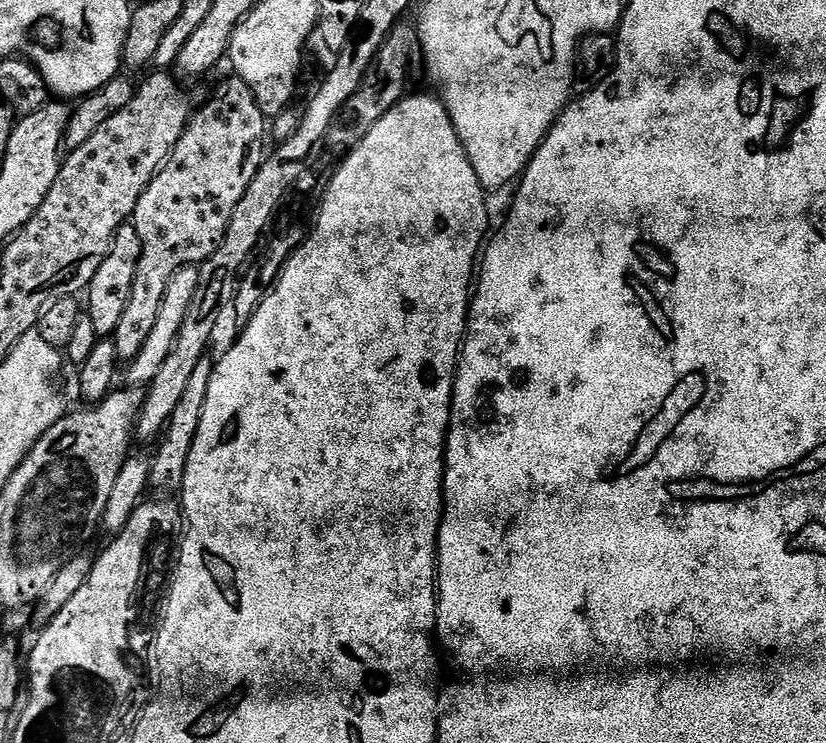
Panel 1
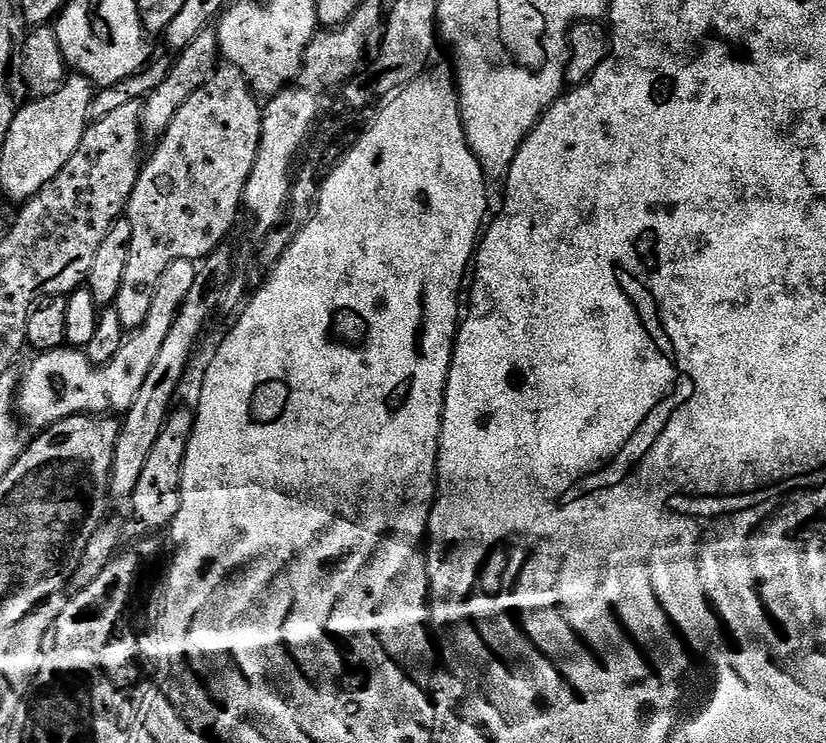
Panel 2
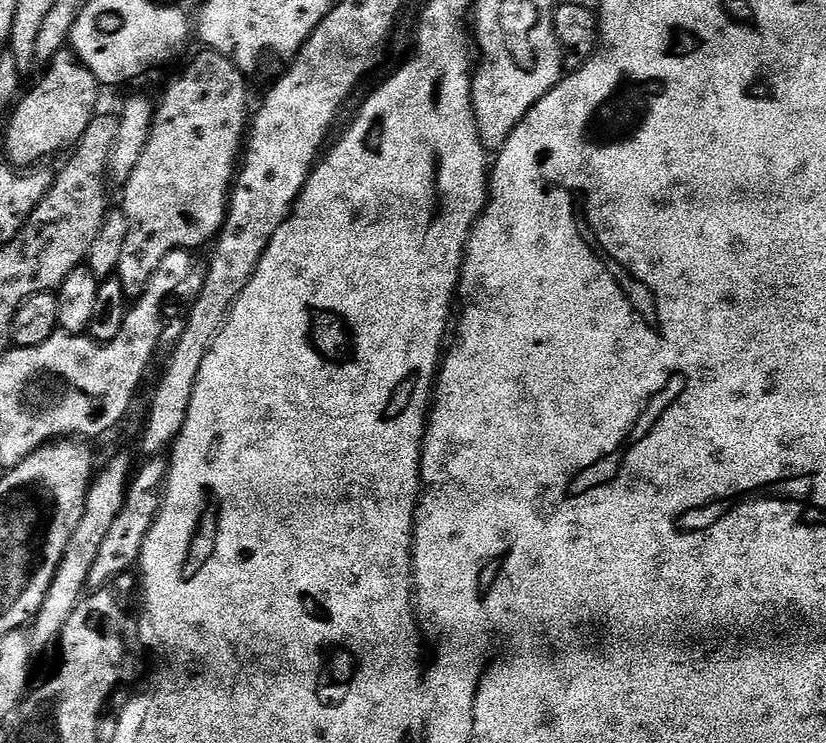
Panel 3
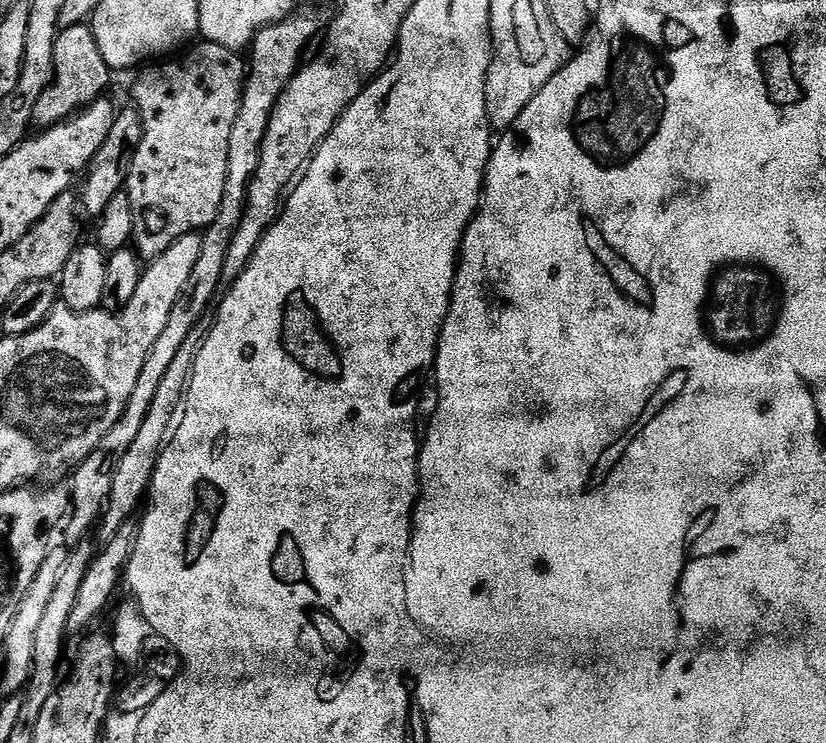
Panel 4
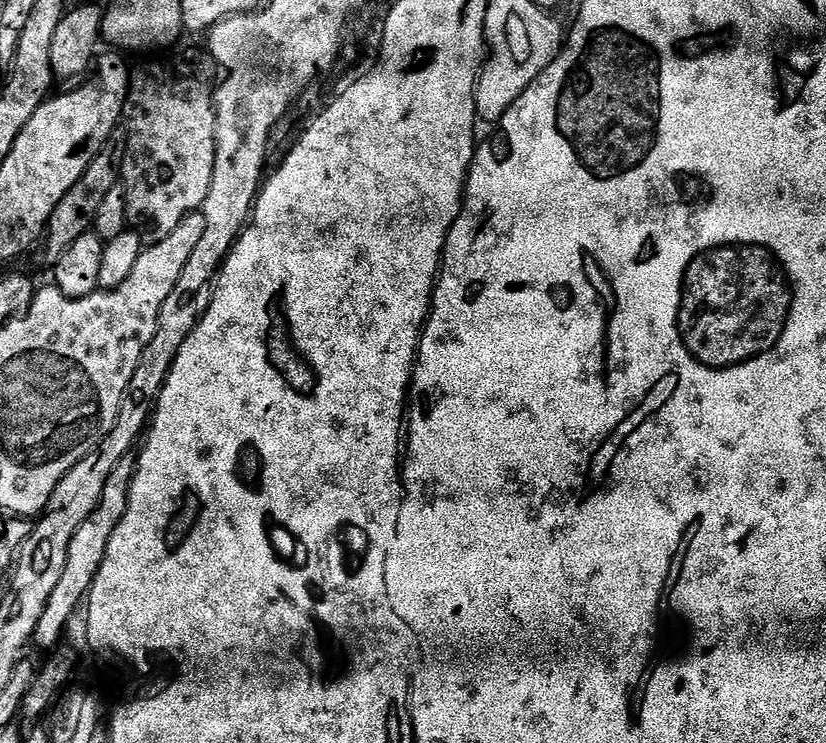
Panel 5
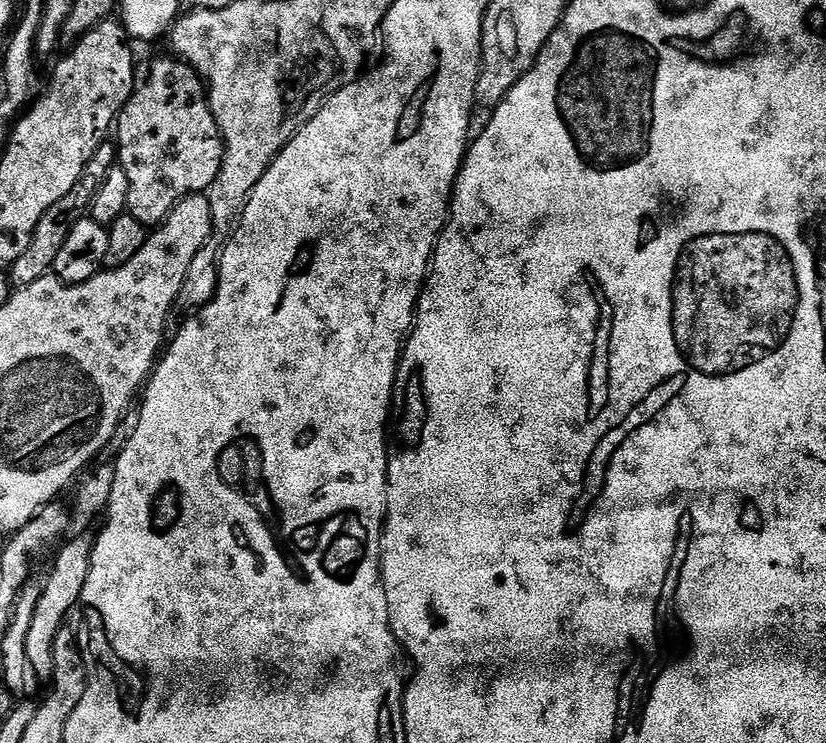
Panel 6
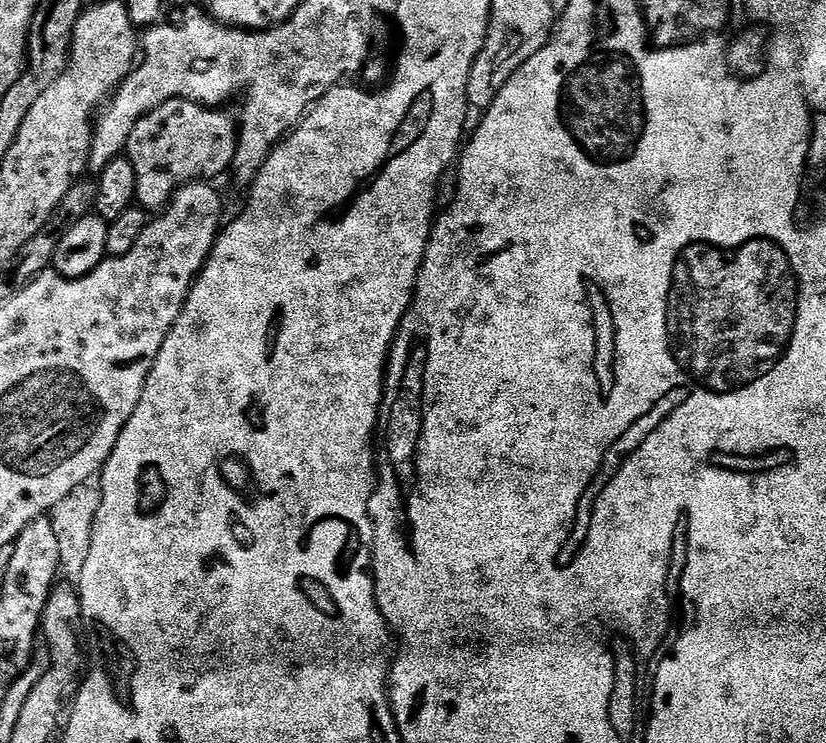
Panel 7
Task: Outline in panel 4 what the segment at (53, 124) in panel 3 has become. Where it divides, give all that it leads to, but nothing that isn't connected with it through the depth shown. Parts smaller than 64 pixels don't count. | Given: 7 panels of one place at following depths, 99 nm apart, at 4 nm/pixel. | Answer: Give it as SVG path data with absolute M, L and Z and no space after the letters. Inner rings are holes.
M87 23L60 28L53 46L52 71L48 85L32 107L32 120L40 123L41 129L50 128L69 116L76 115L81 108L101 99L104 88L106 65L96 49L91 27Z

